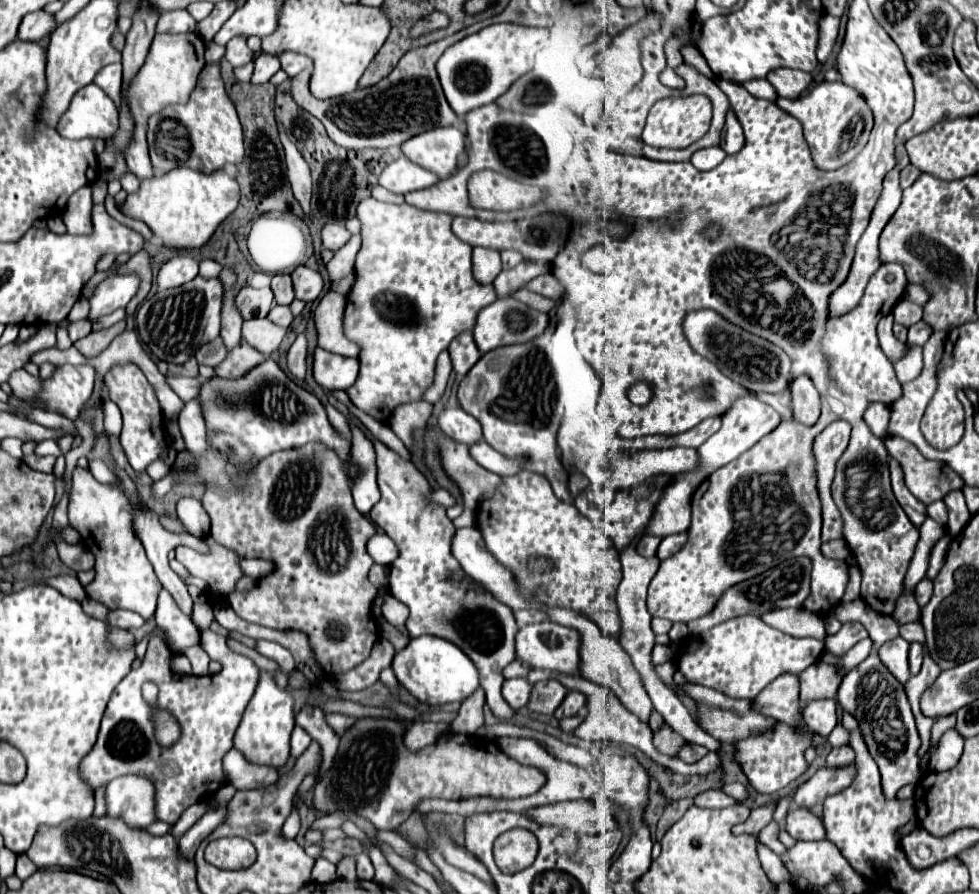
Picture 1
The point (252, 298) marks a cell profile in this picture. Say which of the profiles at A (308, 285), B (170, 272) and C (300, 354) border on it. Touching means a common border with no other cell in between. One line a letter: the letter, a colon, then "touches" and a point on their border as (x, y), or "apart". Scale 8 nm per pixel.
A: apart
B: apart
C: apart

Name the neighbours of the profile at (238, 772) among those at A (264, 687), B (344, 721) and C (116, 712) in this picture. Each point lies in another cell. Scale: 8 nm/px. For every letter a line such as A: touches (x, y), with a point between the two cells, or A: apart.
A: touches (252, 760)
B: apart
C: touches (222, 765)

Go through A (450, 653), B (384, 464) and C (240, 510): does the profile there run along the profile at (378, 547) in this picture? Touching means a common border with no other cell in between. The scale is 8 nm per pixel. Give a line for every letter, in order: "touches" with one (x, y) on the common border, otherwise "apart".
A: apart
B: touches (392, 542)
C: touches (367, 550)

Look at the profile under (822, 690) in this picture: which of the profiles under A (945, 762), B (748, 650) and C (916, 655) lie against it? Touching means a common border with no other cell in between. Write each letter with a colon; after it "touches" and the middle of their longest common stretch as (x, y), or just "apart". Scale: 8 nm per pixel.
A: apart
B: touches (807, 666)
C: apart

